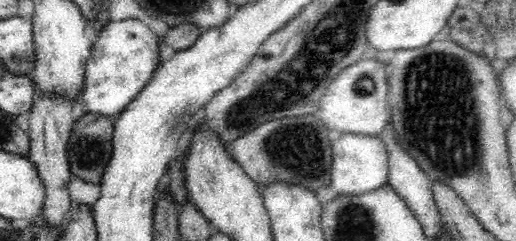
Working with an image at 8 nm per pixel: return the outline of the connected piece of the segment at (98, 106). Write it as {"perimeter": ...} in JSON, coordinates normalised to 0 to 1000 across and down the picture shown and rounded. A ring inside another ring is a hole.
{"perimeter":[[[269,79],[213,83],[190,133],[165,261],[159,365],[140,402],[153,461],[211,485],[231,477],[293,336],[308,278],[308,145]]]}

